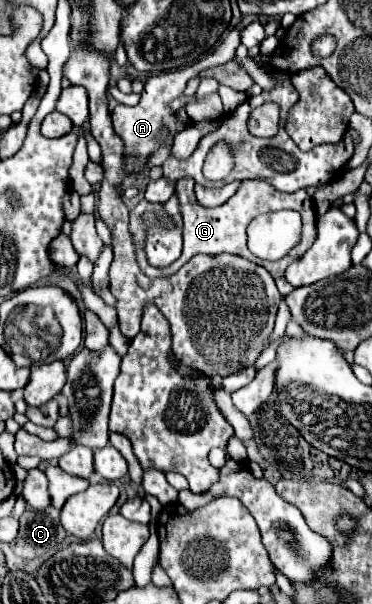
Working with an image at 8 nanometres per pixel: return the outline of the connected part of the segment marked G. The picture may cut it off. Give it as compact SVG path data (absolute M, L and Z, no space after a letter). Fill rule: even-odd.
M179 179L177 181L177 197L179 197L179 211L181 211L181 217L183 217L183 253L181 257L169 265L167 269L157 269L157 267L151 267L147 263L147 258L144 252L144 243L146 239L146 224L143 220L143 215L147 211L157 211L161 215L161 225L163 227L171 227L171 221L167 219L165 211L163 211L163 205L159 203L151 203L146 199L139 201L139 205L135 209L131 209L129 213L129 231L131 231L131 237L133 237L133 243L135 243L135 255L137 255L137 263L141 267L141 271L147 275L147 277L169 277L173 273L177 273L193 255L199 255L199 253L205 253L205 255L219 255L219 253L231 253L231 255L239 255L239 257L245 257L261 267L265 267L275 279L283 277L285 275L285 269L291 261L295 261L297 257L301 257L315 241L315 235L317 235L317 215L313 211L313 201L311 197L305 193L305 189L301 191L295 191L295 193L281 193L277 189L273 189L273 185L269 185L267 181L261 181L261 179L253 179L253 181L245 181L241 183L241 187L237 189L237 193L227 201L223 203L221 207L215 207L215 209L207 209L207 207L201 207L195 199L195 193L193 193L193 185L195 181L193 179ZM279 209L293 209L301 215L303 219L303 233L301 233L301 239L299 239L299 245L293 247L293 251L285 256L285 258L279 261L264 261L251 255L251 251L247 249L247 243L245 243L245 229L249 225L249 221L261 213L269 213L269 211L279 211Z

